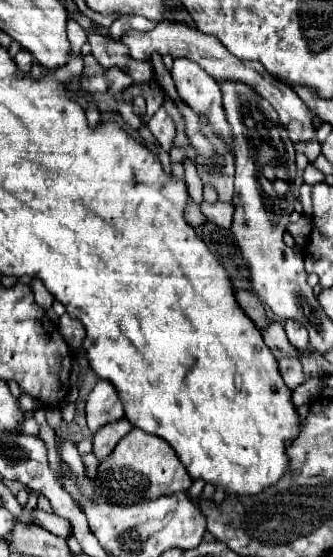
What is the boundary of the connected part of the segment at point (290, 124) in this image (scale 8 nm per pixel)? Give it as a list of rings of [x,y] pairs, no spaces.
[[[159,23],[153,31],[129,31],[123,35],[121,43],[125,43],[131,51],[131,57],[133,59],[149,59],[149,55],[153,51],[165,55],[169,53],[171,57],[187,57],[191,61],[195,61],[197,65],[201,65],[211,77],[219,79],[219,81],[227,81],[227,79],[235,79],[235,81],[241,81],[241,83],[249,83],[249,87],[253,87],[261,97],[265,97],[273,109],[279,113],[281,117],[281,123],[283,127],[287,129],[289,133],[289,139],[293,143],[309,143],[309,141],[317,141],[317,135],[315,135],[315,125],[313,125],[313,119],[311,119],[311,113],[307,109],[307,105],[285,85],[281,83],[279,79],[275,79],[273,75],[269,75],[265,71],[265,67],[257,61],[243,61],[243,59],[237,59],[233,53],[229,53],[213,35],[205,35],[201,33],[199,29],[191,29],[189,25],[185,23]]]

